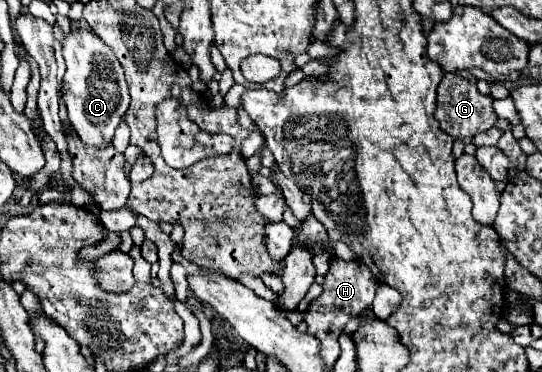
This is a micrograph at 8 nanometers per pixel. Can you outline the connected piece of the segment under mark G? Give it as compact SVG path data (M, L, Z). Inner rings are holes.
M444 74L440 86L438 86L438 108L436 108L436 120L440 122L440 128L450 134L454 140L470 140L480 132L486 132L496 124L496 114L492 110L492 96L482 96L474 84L470 84L466 78L460 78L456 74Z

